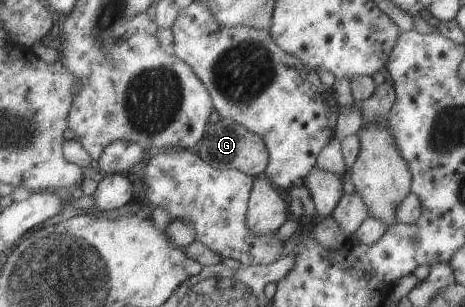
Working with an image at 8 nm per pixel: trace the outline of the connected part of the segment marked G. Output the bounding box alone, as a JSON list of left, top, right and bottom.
[197,118,268,178]

